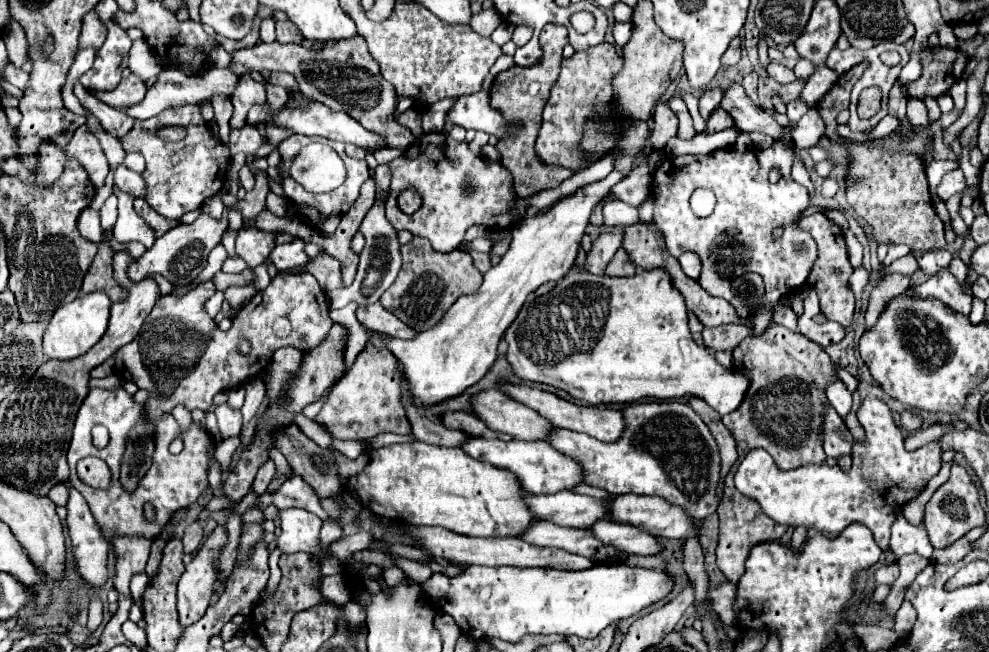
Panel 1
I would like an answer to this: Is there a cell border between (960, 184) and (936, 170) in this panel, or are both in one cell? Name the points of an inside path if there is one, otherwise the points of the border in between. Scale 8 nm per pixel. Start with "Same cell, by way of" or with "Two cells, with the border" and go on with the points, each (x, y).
Two cells, with the border (934, 194), (935, 191), (938, 189), (938, 186), (943, 182), (945, 175), (948, 172), (951, 172), (952, 170), (959, 169)

